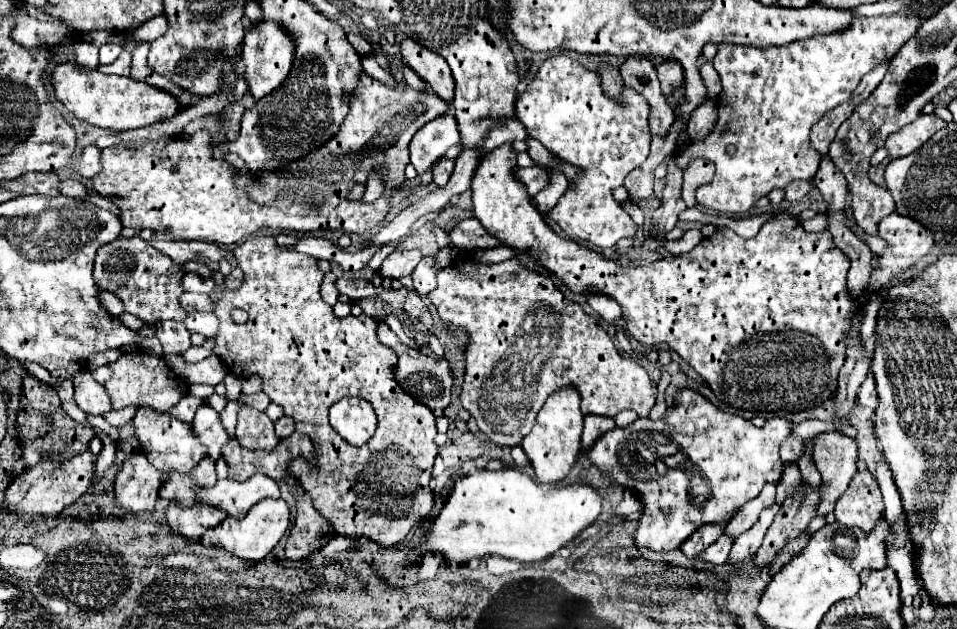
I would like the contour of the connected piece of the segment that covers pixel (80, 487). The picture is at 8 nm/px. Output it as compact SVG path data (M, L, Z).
M85 450L83 454L75 454L69 460L51 460L43 458L39 464L33 468L23 470L23 474L15 476L13 482L7 488L7 500L3 506L21 512L27 518L37 518L37 516L57 516L63 512L65 506L73 504L81 494L85 494L93 486L93 476L95 476L95 454L91 450Z

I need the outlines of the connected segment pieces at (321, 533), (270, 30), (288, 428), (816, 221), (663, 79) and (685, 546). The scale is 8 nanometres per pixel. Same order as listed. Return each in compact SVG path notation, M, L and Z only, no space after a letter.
M297 492L297 518L291 528L289 540L285 544L285 556L305 558L311 552L323 548L333 536L335 536L335 530L331 522L327 522L311 506L311 498L307 498L307 494Z
M259 22L251 28L251 32L243 38L243 50L241 60L245 66L245 76L249 80L249 92L255 100L271 94L275 88L281 86L281 82L287 78L293 62L293 42L275 26L275 22Z
M283 416L283 418L279 418L279 420L275 422L275 434L277 434L279 438L289 436L293 430L295 430L295 424L293 424L291 418L287 418L287 416Z
M817 213L813 218L802 222L803 228L808 232L822 232L827 229L828 217L826 214Z
M661 62L657 66L657 76L659 76L659 82L661 82L661 90L663 90L663 96L665 98L671 98L675 90L679 90L685 82L685 74L683 74L683 68L679 66L679 62Z
M721 522L721 524L705 524L701 526L699 530L695 530L683 544L681 544L681 550L693 558L693 556L699 556L709 544L713 544L727 528L727 522Z

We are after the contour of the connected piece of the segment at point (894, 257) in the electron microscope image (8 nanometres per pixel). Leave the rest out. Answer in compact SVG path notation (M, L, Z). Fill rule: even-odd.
M897 212L889 214L887 218L883 218L883 220L879 222L878 230L879 237L888 243L888 247L876 257L876 267L873 269L873 274L871 274L873 284L867 288L869 292L871 292L871 290L879 290L879 288L889 288L893 278L901 276L907 268L911 268L911 266L913 266L919 258L923 258L923 256L933 248L933 244L935 244L935 236L933 236L931 230L927 230L925 226L921 226L919 222L915 222L915 220L911 220L911 218L903 218L903 216L897 214Z

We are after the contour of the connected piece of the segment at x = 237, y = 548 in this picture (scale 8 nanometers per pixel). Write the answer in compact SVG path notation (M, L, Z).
M265 498L261 502L257 502L243 518L231 518L227 516L221 524L213 526L213 528L207 528L205 534L203 534L203 544L215 544L215 546L223 546L227 548L229 552L233 552L235 556L241 556L245 560L261 560L265 558L273 548L275 544L283 538L283 534L289 530L289 506L283 498Z

